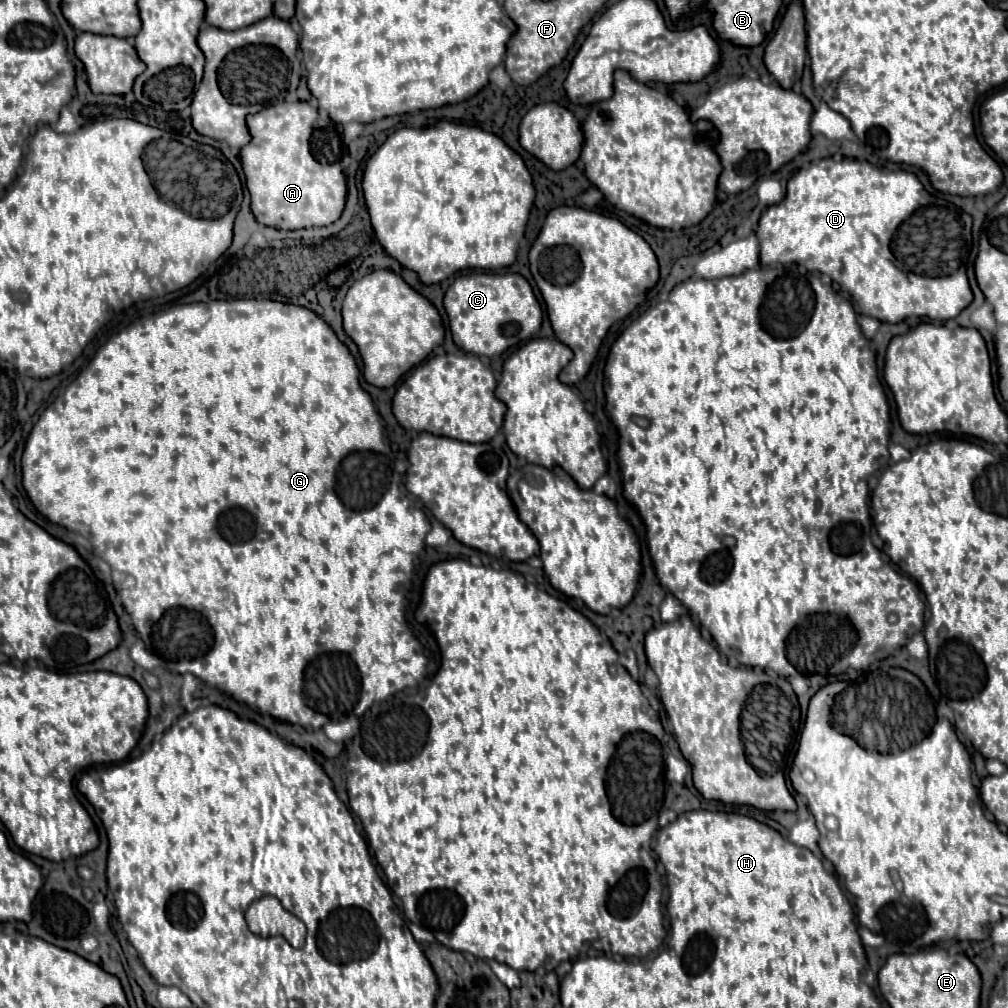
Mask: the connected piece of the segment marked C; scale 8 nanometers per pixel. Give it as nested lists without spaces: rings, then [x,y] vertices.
[[[478,273],[456,277],[444,295],[444,311],[454,343],[478,357],[500,357],[508,347],[530,339],[542,325],[542,309],[530,283],[518,273]]]

